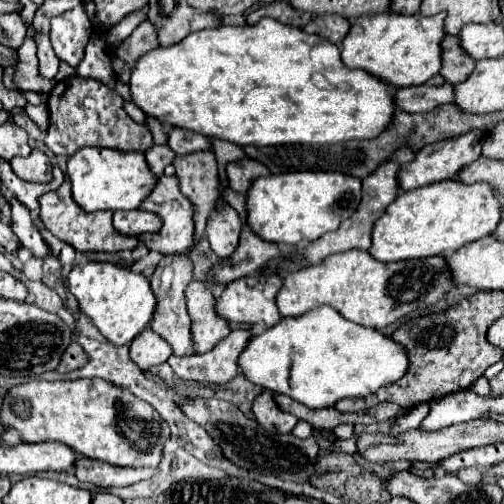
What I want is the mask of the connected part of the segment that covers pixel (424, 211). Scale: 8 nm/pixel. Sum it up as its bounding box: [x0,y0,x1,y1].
[369,180,503,262]

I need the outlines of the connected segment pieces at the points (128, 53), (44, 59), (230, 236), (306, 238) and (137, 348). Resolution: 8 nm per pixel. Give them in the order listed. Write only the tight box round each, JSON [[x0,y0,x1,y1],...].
[[111,20,159,82],[35,32,59,78],[207,206,241,258],[245,172,361,246],[131,328,171,370]]

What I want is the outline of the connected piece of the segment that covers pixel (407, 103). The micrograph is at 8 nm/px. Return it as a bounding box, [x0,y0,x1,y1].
[393,84,453,112]

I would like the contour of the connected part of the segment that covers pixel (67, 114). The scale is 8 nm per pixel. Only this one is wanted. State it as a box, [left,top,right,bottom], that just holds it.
[45,76,153,156]

